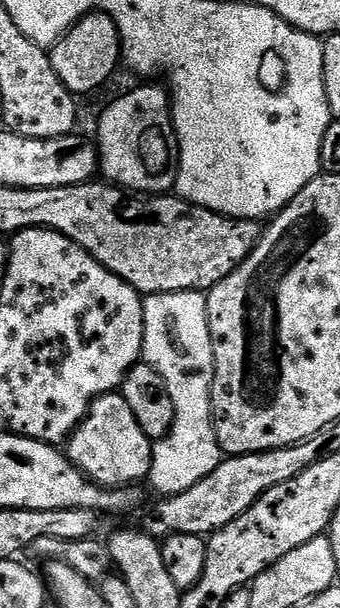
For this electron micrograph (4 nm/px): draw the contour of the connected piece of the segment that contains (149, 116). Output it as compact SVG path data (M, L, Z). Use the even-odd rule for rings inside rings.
M137 87L119 96L102 113L95 136L100 151L100 174L105 174L110 184L145 197L164 195L177 185L177 131L173 127L170 92L161 87Z

